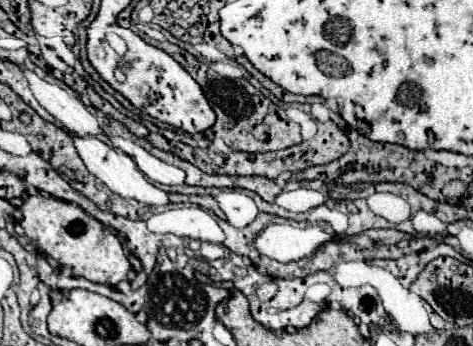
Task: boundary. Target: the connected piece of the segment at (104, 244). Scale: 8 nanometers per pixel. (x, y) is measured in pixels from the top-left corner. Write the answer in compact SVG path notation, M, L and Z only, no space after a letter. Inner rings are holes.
M34 195L24 199L20 211L22 211L20 225L26 237L32 239L40 251L56 259L60 265L74 269L76 277L84 277L94 283L106 283L112 287L122 279L128 279L130 263L124 255L118 237L100 221L82 211L78 205L54 199L52 195L48 197Z

